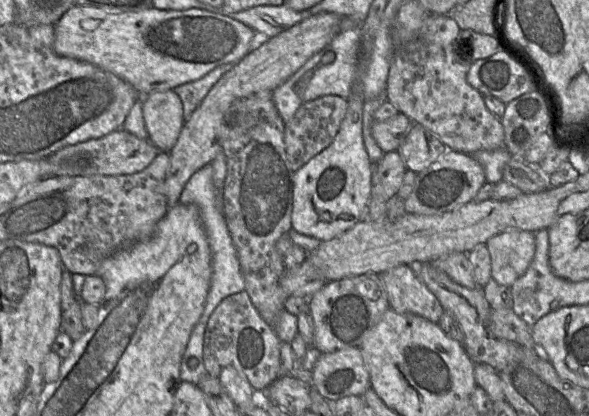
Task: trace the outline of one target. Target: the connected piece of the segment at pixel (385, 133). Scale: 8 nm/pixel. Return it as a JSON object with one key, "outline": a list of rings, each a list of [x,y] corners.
{"outline":[[[399,112],[384,121],[374,121],[371,133],[381,150],[388,153],[397,151],[412,125],[413,122]]]}

